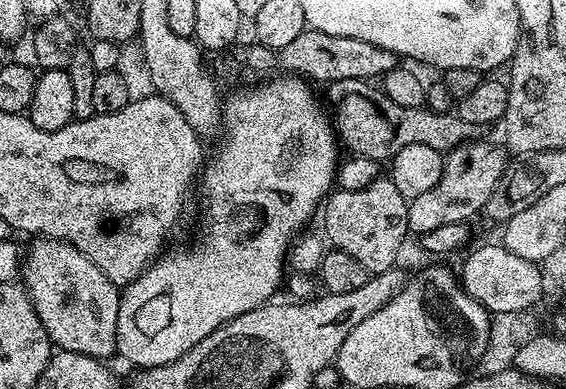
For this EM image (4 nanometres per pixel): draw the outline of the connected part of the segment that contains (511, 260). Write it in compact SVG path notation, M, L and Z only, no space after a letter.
M501 242L483 244L475 248L463 260L461 271L463 289L488 312L525 312L534 309L539 299L543 300L541 268L534 260L520 258Z

